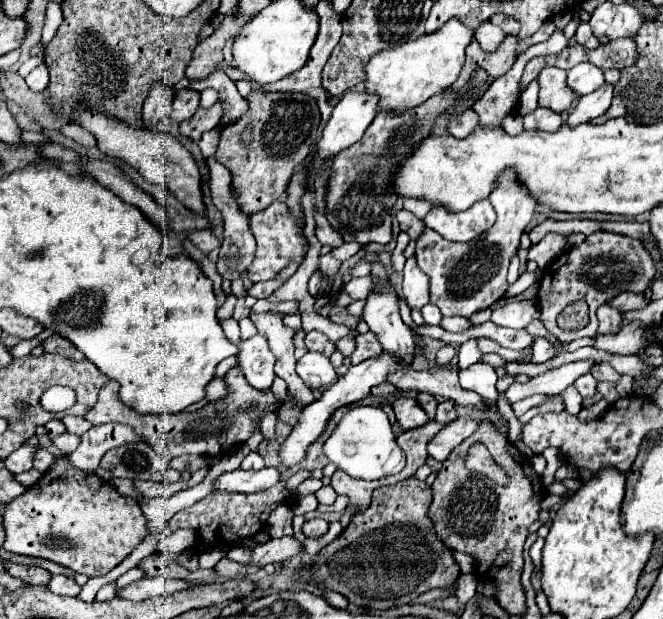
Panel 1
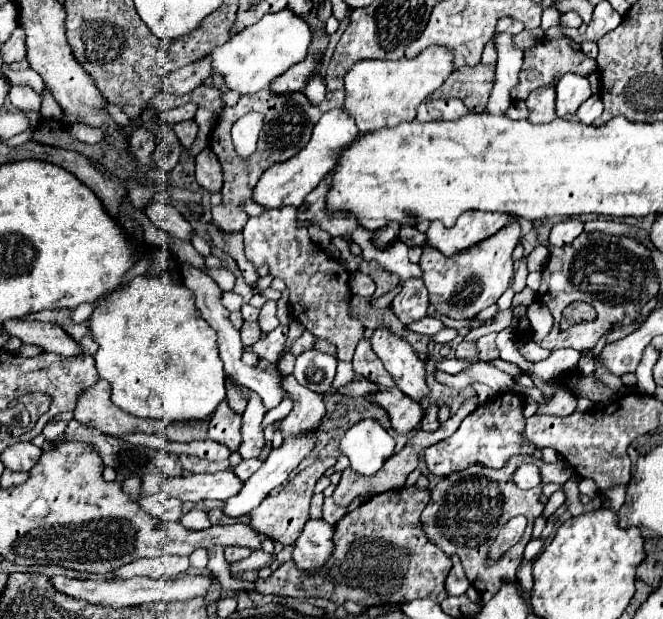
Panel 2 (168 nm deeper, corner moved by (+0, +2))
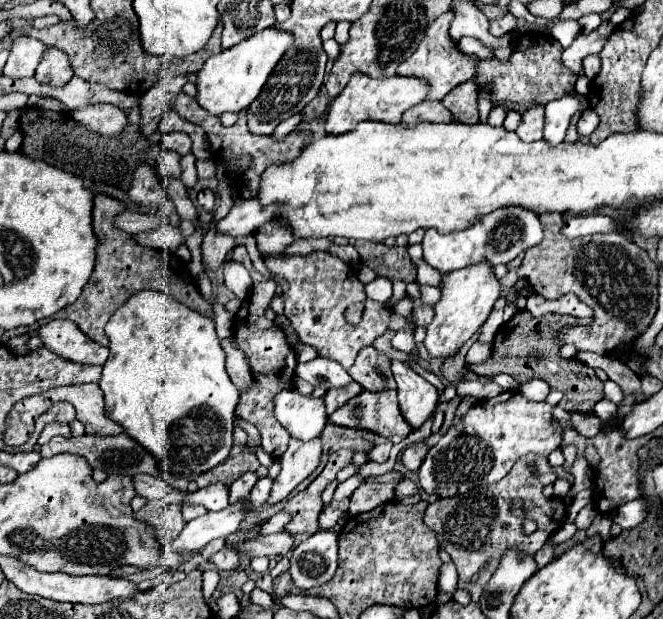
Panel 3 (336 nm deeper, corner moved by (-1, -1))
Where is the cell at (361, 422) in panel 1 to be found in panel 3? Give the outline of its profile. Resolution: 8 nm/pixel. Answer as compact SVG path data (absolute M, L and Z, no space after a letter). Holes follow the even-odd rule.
M391 442L375 446L375 448L369 452L369 458L371 458L373 462L387 462L387 460L389 460L389 452L391 452L391 446L393 446Z

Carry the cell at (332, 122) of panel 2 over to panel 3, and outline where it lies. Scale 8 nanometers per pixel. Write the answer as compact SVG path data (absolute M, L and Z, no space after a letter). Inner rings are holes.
M245 200L245 202L237 202L229 214L217 222L217 232L219 234L229 234L229 236L245 236L245 234L253 234L259 224L269 222L275 214L277 214L277 204L271 204L267 208L261 208L259 200Z

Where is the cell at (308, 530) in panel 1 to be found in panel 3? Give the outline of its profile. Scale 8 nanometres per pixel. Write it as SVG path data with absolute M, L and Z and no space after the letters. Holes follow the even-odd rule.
M317 530L291 552L291 576L297 588L309 590L333 578L337 570L337 534Z

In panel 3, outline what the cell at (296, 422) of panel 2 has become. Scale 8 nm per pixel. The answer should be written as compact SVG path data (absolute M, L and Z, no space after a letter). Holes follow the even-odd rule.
M291 438L287 452L281 456L281 472L271 488L271 496L267 500L267 506L273 506L289 496L291 490L295 490L315 468L319 466L321 458L321 438L299 442Z

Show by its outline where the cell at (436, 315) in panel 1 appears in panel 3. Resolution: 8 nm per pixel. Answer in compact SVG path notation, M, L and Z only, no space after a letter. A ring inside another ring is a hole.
M421 286L421 300L423 304L437 304L441 298L441 292L439 288L433 288L433 286Z

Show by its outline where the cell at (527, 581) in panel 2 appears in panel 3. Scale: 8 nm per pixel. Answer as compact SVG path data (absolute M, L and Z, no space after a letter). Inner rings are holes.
M547 542L537 554L535 554L535 558L537 558L537 564L539 564L539 568L543 568L543 566L547 566L553 558L555 558L555 544L551 544L551 542Z

